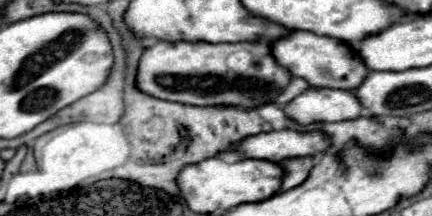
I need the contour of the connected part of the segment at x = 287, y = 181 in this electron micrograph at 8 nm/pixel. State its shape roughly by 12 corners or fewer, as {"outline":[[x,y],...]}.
{"outline":[[314,156],[286,158],[280,192],[300,186],[316,164]]}

